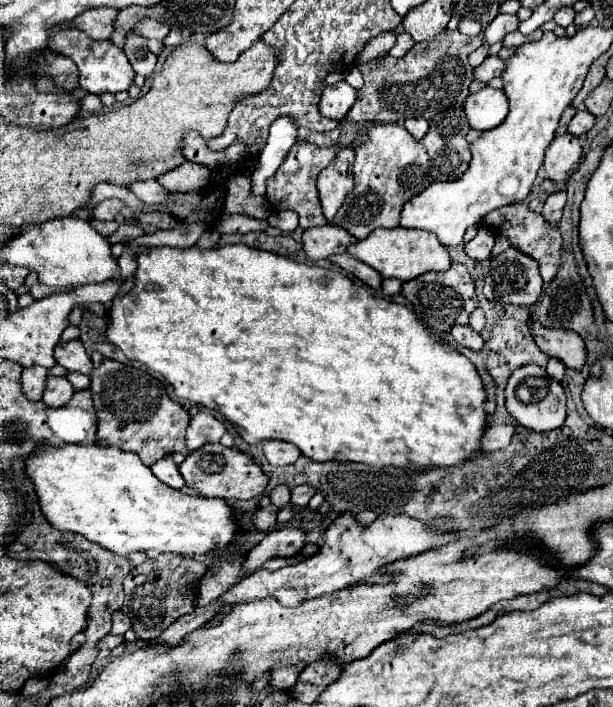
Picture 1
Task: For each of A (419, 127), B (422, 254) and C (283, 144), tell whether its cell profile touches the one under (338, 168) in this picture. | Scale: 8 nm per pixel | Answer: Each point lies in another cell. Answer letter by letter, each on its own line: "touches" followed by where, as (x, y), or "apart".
A: apart
B: apart
C: apart

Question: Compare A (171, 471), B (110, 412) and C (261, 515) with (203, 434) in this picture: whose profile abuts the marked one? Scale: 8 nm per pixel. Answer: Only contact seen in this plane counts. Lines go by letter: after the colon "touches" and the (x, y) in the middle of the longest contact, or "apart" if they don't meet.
A: apart
B: touches (185, 433)
C: apart

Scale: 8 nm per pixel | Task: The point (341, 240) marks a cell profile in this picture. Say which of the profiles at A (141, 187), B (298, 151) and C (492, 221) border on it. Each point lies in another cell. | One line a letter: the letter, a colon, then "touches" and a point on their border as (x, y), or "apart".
A: apart
B: touches (316, 225)
C: apart

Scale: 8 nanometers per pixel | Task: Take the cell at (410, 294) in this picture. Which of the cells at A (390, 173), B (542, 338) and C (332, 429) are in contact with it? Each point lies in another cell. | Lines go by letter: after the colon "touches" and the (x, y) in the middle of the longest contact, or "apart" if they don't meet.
A: apart
B: apart
C: touches (422, 323)

